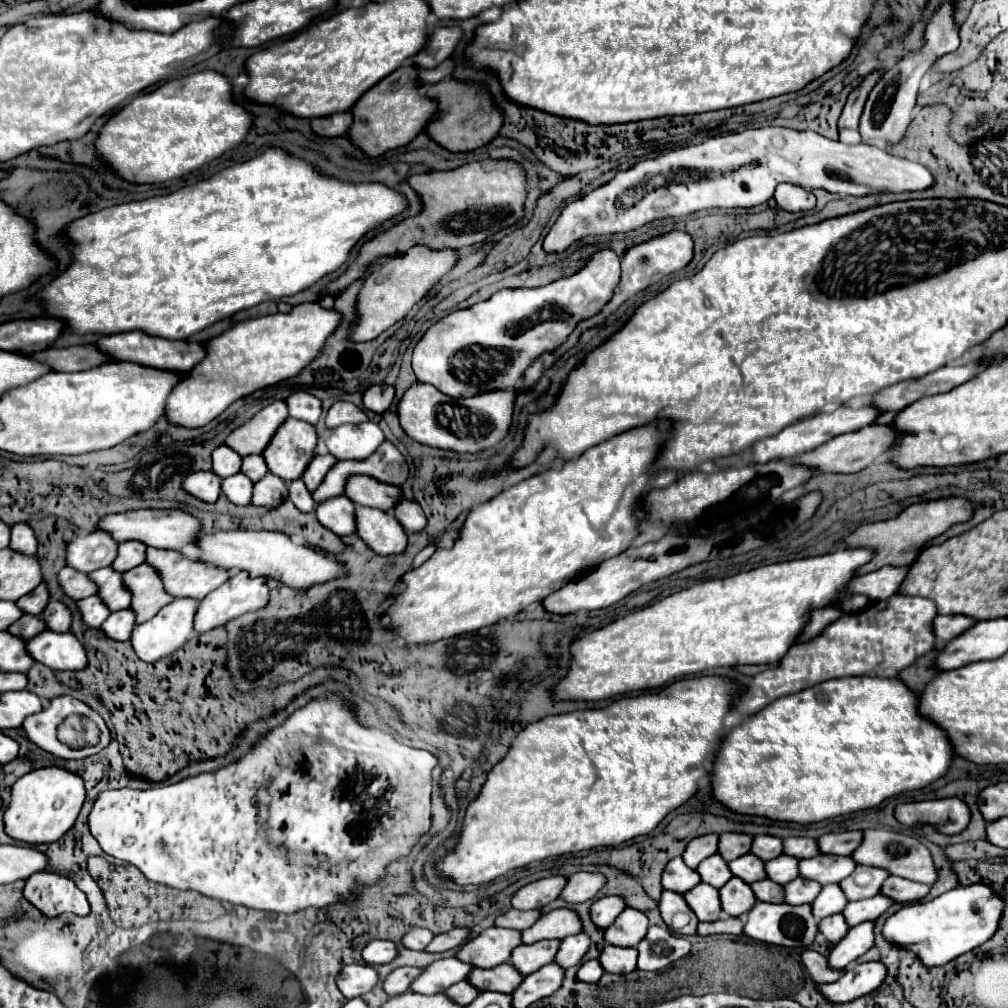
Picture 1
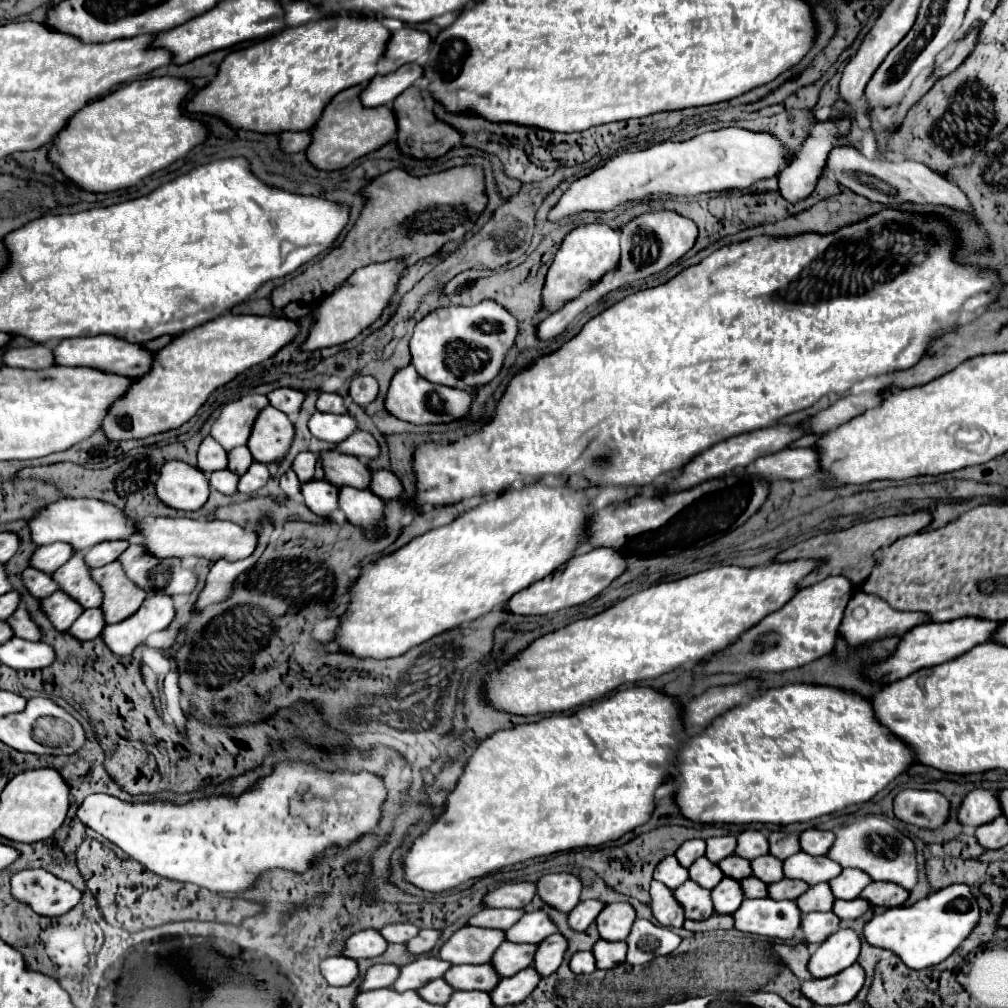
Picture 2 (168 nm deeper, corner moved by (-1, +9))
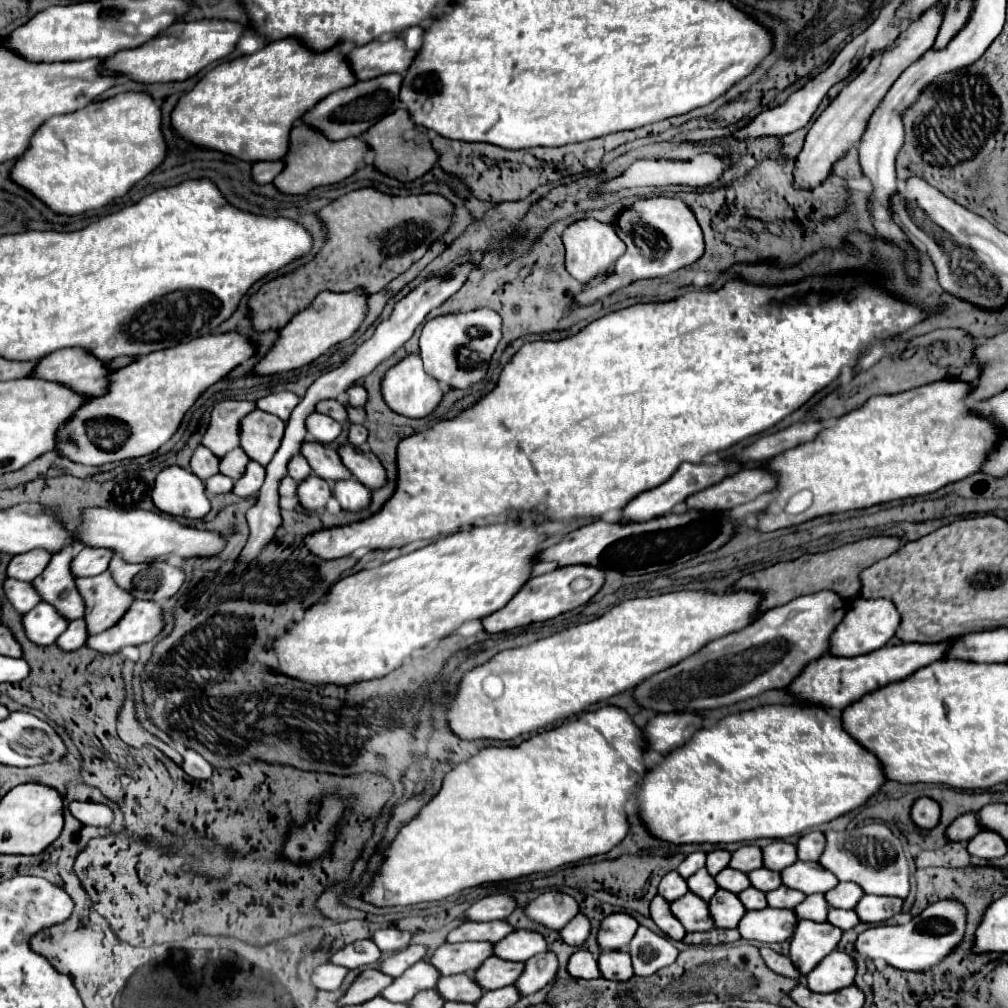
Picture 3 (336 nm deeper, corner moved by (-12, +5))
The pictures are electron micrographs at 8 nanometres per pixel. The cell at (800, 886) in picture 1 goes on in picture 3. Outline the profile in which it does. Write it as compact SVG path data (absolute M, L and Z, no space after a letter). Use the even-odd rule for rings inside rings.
M785 886L767 892L767 904L771 908L789 908L793 910L799 902L803 902L805 894L799 894L797 890L787 890Z

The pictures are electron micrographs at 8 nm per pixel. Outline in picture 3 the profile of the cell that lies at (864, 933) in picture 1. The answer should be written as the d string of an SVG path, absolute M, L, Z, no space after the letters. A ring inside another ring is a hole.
M833 950L829 956L817 964L811 974L807 974L807 988L817 994L837 992L853 984L855 964L849 954Z

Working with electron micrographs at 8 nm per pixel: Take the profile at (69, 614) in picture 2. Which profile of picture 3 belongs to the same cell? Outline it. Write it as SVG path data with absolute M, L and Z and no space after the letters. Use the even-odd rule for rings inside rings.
M45 602L37 604L33 610L23 614L23 630L25 636L37 646L49 646L55 638L67 628L67 620L55 614L53 606L45 606Z

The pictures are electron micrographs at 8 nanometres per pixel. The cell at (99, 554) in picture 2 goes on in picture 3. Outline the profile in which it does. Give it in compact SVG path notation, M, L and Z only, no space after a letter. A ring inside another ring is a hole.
M83 548L71 560L71 574L75 578L101 574L101 572L107 570L107 562L111 558L113 558L111 550L91 550L91 548Z

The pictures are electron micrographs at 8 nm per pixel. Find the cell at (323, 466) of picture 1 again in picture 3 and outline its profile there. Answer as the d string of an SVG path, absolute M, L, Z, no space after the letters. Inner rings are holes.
M295 454L291 458L291 462L287 464L287 476L291 476L293 480L301 482L303 478L307 478L311 474L311 468L307 466L307 460L301 454Z

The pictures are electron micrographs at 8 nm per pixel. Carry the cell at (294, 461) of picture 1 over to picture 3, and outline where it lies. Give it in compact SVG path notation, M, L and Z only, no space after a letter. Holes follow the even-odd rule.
M255 410L239 422L239 444L251 460L257 460L261 466L267 466L267 462L279 448L283 430L283 420L267 412Z

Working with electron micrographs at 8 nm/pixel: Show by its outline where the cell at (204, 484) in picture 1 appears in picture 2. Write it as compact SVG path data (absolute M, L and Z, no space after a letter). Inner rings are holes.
M166 462L156 482L158 498L178 510L198 510L210 496L210 484L202 470L186 462Z

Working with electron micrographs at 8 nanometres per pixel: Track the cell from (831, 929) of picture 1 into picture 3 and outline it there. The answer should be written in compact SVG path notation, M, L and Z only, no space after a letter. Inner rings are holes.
M801 920L791 938L791 962L801 976L807 976L823 956L831 954L841 940L841 930L829 922L807 922Z

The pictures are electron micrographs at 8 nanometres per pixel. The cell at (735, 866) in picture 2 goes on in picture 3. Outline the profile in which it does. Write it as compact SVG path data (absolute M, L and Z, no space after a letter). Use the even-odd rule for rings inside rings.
M731 868L721 870L721 872L715 876L715 882L717 882L719 888L729 890L729 892L733 892L733 894L739 894L739 892L745 890L747 886L751 886L747 874L739 872L739 870L731 870Z

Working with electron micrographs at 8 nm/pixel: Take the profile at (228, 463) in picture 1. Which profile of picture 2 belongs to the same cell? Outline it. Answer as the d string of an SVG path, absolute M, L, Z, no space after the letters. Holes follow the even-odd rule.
M212 436L204 438L204 442L200 444L198 468L204 470L206 474L214 472L214 470L228 468L228 452Z

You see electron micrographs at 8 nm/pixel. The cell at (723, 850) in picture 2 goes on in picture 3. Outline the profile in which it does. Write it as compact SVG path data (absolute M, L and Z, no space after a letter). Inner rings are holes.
M713 850L713 852L709 852L709 854L707 854L707 864L705 864L707 872L709 872L711 876L719 874L723 868L727 868L729 858L731 858L731 854L729 854L727 850Z

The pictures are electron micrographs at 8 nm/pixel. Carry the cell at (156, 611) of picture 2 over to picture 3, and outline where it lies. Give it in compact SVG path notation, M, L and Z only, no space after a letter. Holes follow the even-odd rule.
M135 600L121 620L105 632L91 634L85 642L91 650L113 654L125 646L139 646L153 640L163 630L163 614L159 604L147 600Z

